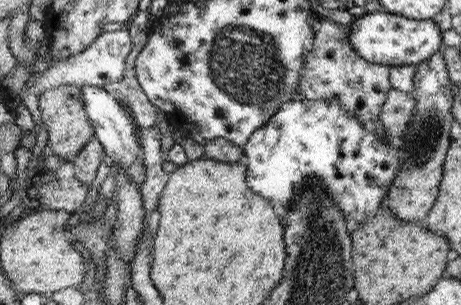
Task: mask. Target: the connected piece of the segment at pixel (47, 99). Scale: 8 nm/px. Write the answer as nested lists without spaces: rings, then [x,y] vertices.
[[[75,85],[58,86],[39,96],[39,101],[51,150],[55,155],[75,161],[91,142],[91,138],[96,136],[96,126],[86,107],[82,88]]]

